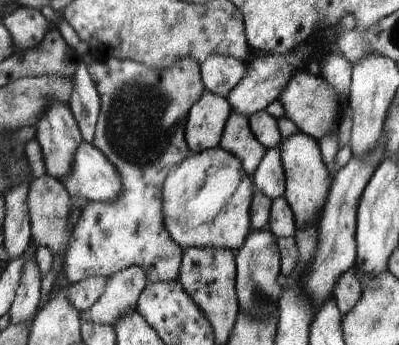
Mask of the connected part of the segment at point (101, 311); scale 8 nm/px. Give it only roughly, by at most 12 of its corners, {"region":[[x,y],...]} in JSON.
{"region":[[140,265],[109,277],[101,297],[81,315],[114,323],[136,307],[148,284]]}

